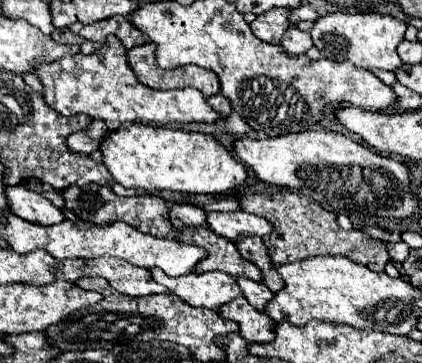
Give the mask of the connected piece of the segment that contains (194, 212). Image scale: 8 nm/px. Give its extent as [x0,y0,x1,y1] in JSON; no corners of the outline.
[170,204,206,228]

